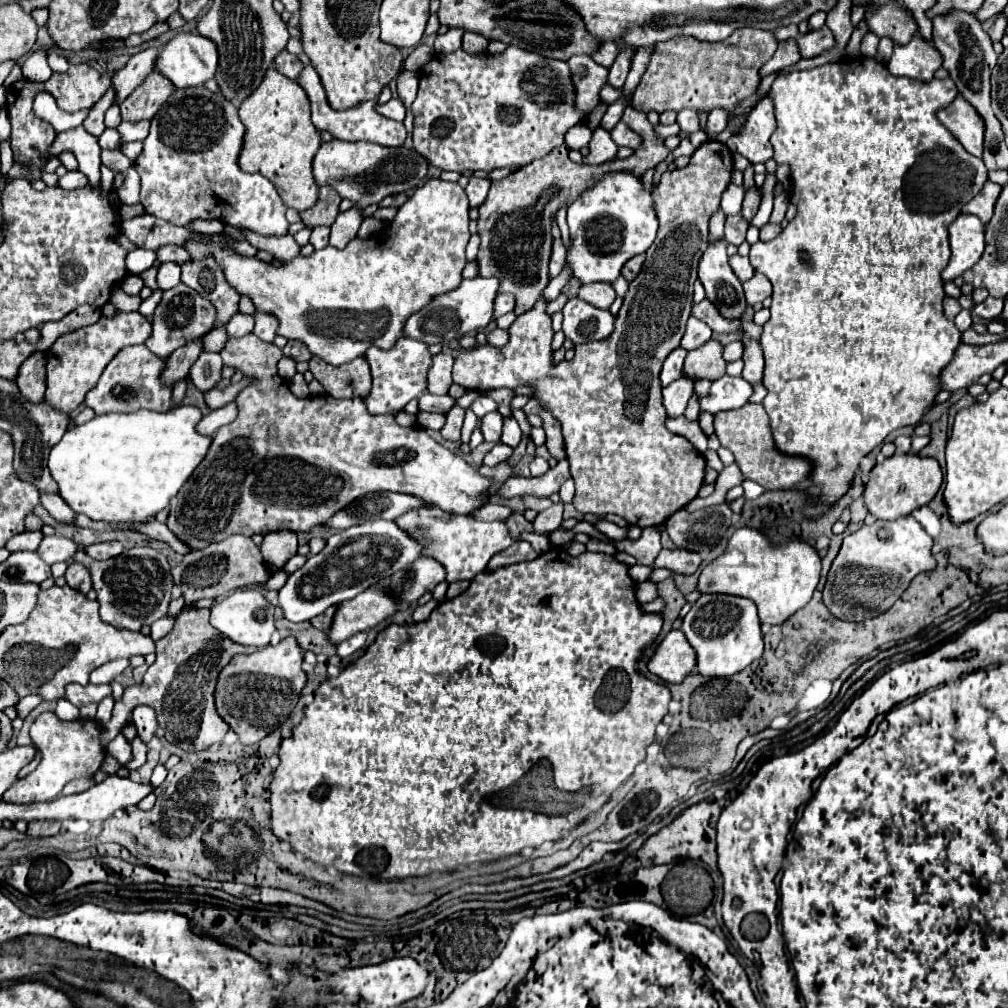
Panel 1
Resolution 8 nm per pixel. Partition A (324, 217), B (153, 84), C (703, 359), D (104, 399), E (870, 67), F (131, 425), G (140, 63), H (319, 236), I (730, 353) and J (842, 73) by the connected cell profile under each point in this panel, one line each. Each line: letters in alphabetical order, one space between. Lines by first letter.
A
B
C
D
E J
F
G
H
I

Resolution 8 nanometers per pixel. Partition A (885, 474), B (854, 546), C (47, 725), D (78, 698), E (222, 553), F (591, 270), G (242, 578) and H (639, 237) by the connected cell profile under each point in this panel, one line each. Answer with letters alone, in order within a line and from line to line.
A
B
C
D
E G
F H

